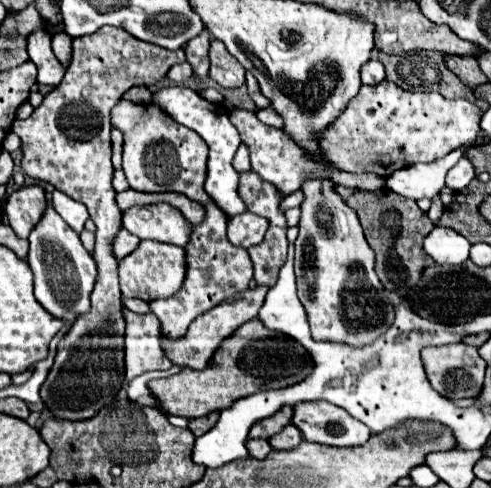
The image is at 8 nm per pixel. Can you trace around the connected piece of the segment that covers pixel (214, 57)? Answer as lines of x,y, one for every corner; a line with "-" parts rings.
218,39
210,41
210,77
220,85
220,87
242,87
244,85
244,69
232,57
224,43

